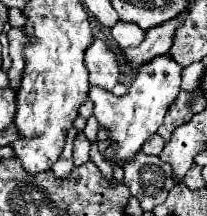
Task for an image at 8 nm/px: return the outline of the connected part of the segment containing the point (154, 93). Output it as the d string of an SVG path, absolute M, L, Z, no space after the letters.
M161 55L141 67L133 85L123 97L115 97L109 95L109 91L93 87L89 91L89 99L95 103L93 113L101 129L107 131L107 139L109 139L109 147L103 151L103 157L113 163L131 161L141 151L145 139L155 135L157 129L161 127L169 105L175 101L179 93L179 85L181 85L181 65L169 55Z

